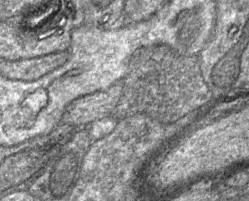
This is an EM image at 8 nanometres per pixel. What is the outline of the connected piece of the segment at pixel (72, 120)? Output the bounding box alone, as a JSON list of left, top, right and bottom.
[61,82,123,128]

